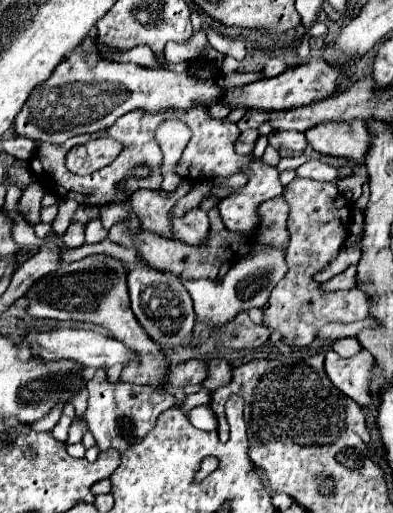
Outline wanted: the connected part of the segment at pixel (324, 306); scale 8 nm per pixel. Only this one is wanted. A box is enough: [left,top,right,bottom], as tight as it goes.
[264,177,368,347]

